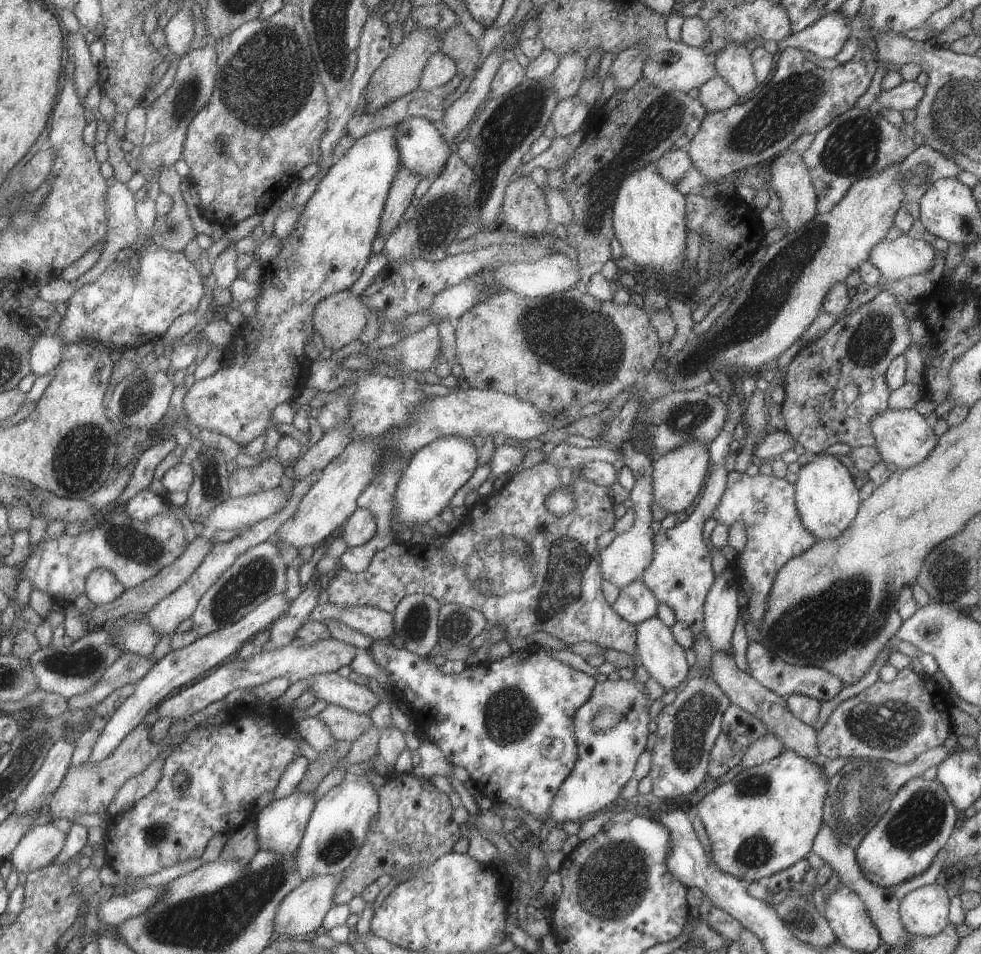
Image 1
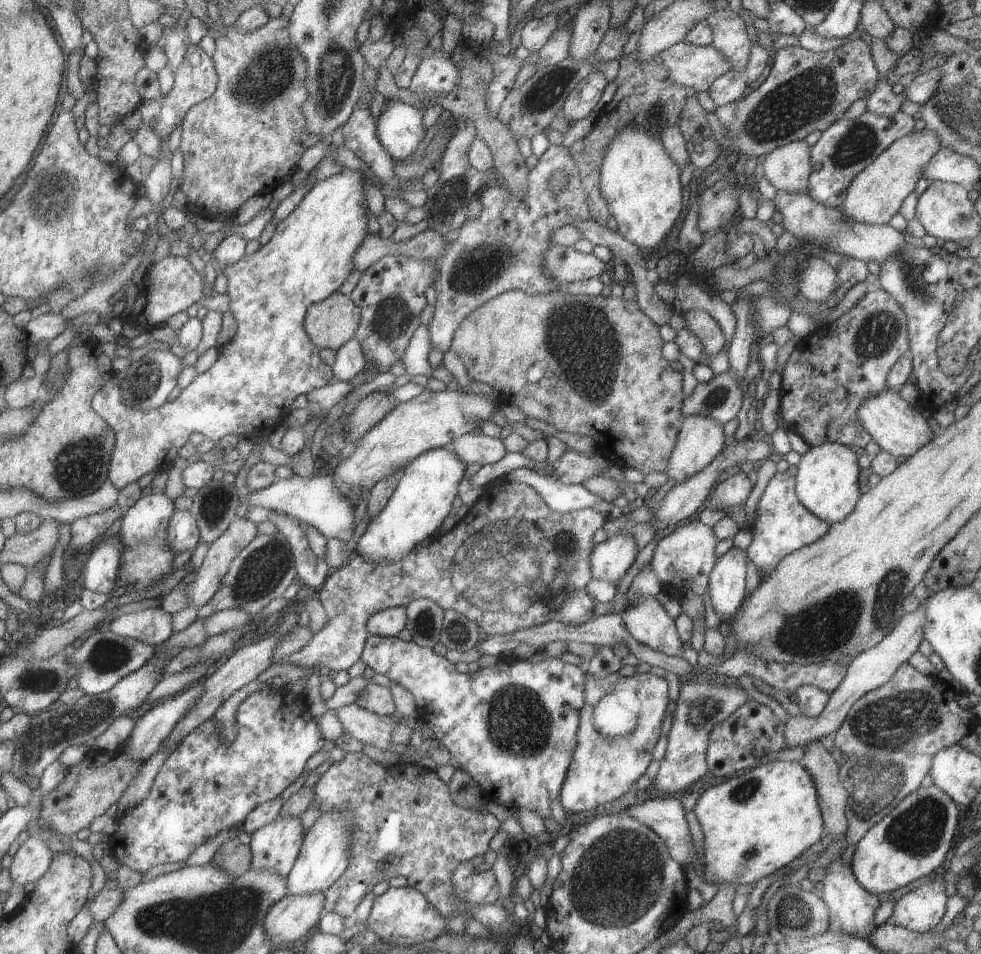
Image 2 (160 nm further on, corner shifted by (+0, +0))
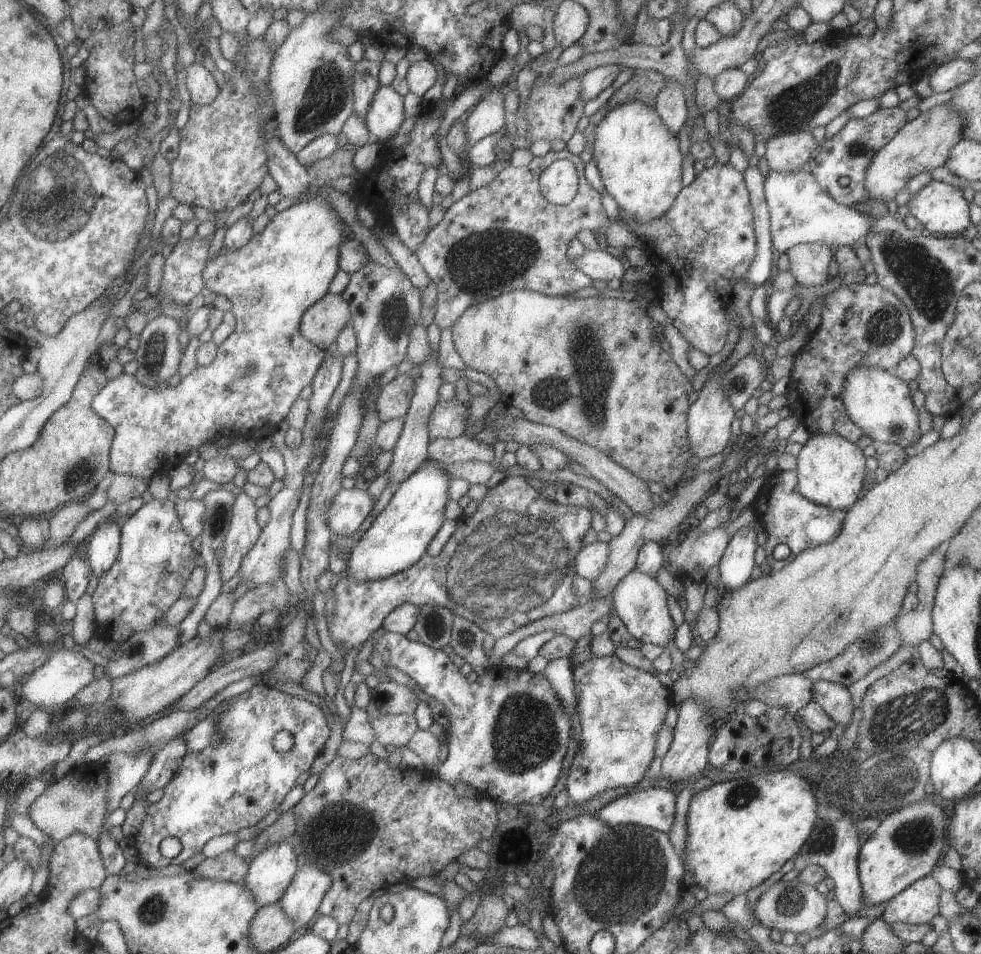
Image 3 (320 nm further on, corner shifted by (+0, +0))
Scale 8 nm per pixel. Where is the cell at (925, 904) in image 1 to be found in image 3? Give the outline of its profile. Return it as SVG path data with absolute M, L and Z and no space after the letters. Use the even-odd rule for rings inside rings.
M930 874L918 878L887 901L880 918L887 924L929 923L938 914L941 890Z

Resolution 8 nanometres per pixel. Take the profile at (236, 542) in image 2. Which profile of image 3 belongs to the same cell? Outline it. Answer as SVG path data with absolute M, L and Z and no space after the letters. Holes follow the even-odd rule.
M247 493L235 495L232 504L230 527L222 542L223 552L219 557L222 582L229 580L240 569L242 558L255 544L261 528L255 521L253 499Z

